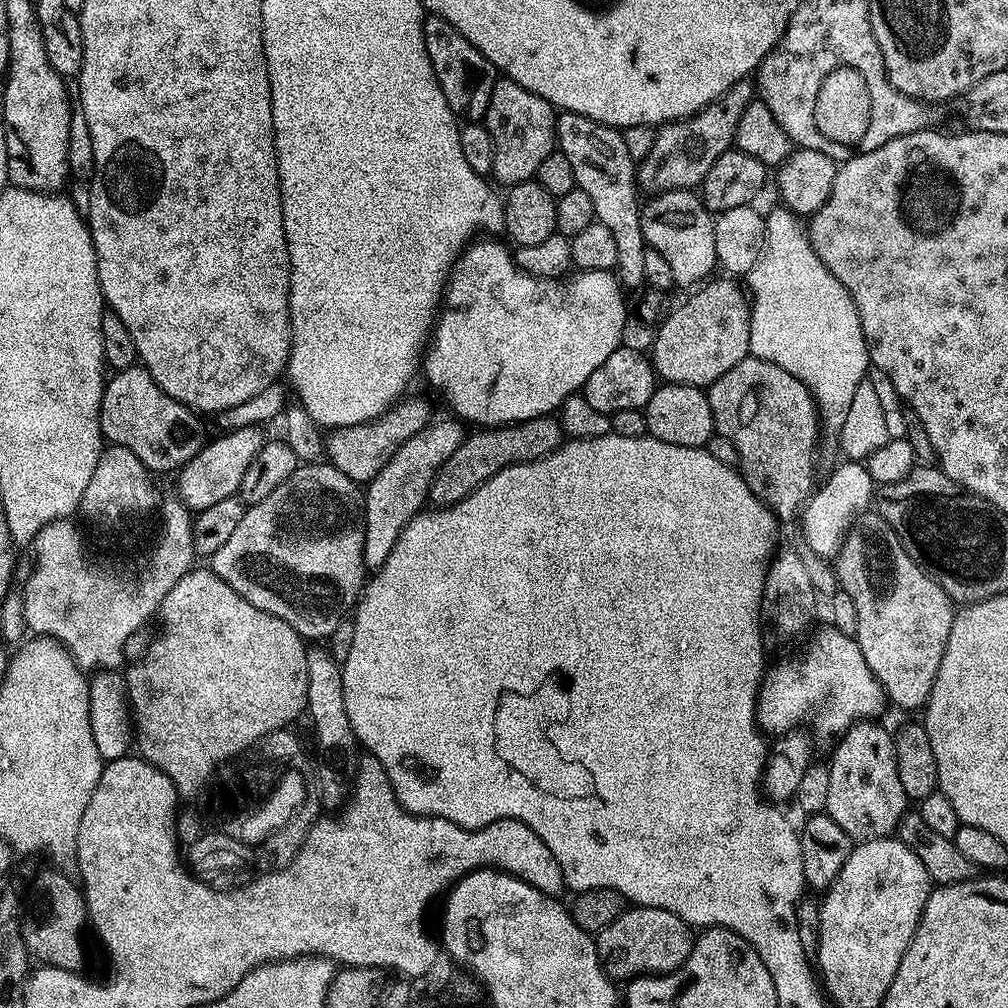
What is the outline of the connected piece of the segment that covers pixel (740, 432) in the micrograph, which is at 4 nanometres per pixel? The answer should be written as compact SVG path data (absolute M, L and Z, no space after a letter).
M751 354L738 362L738 366L726 370L726 374L709 384L706 391L716 432L734 442L734 450L740 455L738 468L746 486L750 486L752 493L769 508L777 521L795 521L814 491L812 475L816 472L816 443L820 440L822 417L812 391L794 378L794 374L782 370L782 366Z

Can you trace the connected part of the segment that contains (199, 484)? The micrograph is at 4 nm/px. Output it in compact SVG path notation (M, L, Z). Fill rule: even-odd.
M259 427L239 428L233 432L217 435L217 440L209 439L190 462L179 469L180 496L183 507L188 510L199 510L206 506L214 506L214 502L222 502L222 498L237 495L242 486L242 478L246 478L246 469L250 462L258 458L258 450L262 450L266 436Z

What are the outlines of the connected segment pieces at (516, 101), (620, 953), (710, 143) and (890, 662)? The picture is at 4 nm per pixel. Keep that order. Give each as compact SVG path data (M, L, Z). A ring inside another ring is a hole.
M497 79L490 94L490 106L482 121L494 138L492 176L500 179L504 186L521 184L533 179L542 158L546 158L546 154L550 154L557 147L557 115L557 109L538 94L518 86L518 82L513 80Z
M628 906L610 926L595 933L594 939L604 973L613 981L627 982L637 976L672 972L682 967L692 953L694 932L678 914L670 914L670 910Z
M751 79L740 80L730 90L726 90L723 97L714 104L708 104L704 111L697 112L694 116L689 116L686 120L674 120L671 124L663 125L656 132L656 141L647 158L639 165L638 180L641 185L649 188L649 193L674 192L677 190L692 190L703 185L706 174L714 162L724 152L733 147L736 139L736 131L740 125L740 120L744 117L744 112L752 105L754 99L754 84Z
M883 518L875 519L876 520L865 519L859 526L852 528L838 557L835 559L834 571L839 587L846 594L850 594L851 598L854 600L858 622L858 628L854 639L857 646L862 650L862 658L866 658L866 666L870 666L874 678L882 686L885 697L887 697L891 703L893 700L900 708L917 708L917 710L920 710L928 703L928 699L932 693L932 683L938 674L938 666L942 666L942 654L946 654L946 642L950 638L950 630L952 629L954 602L948 597L946 590L942 590L942 586L938 586L938 582L931 580L929 576L916 565L914 558L910 558L910 554L906 554L902 542L898 538L898 534L894 534L894 530L889 526L887 520Z

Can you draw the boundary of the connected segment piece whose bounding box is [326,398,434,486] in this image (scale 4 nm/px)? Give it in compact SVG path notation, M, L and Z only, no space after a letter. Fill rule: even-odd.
M401 399L392 405L388 411L376 417L375 420L367 420L361 424L348 424L344 428L334 428L326 436L327 459L346 478L361 486L367 485L374 479L378 470L390 462L390 458L401 448L414 434L418 434L433 419L432 408L424 400Z

